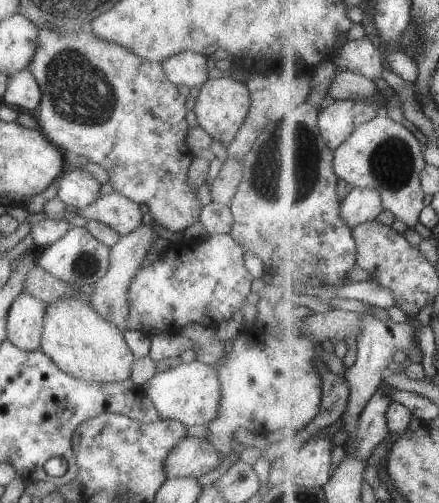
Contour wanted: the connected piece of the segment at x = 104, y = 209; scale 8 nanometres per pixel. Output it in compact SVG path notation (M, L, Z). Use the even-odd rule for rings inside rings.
M117 192L101 195L89 206L77 209L75 214L100 222L119 236L129 234L142 225L139 205Z

